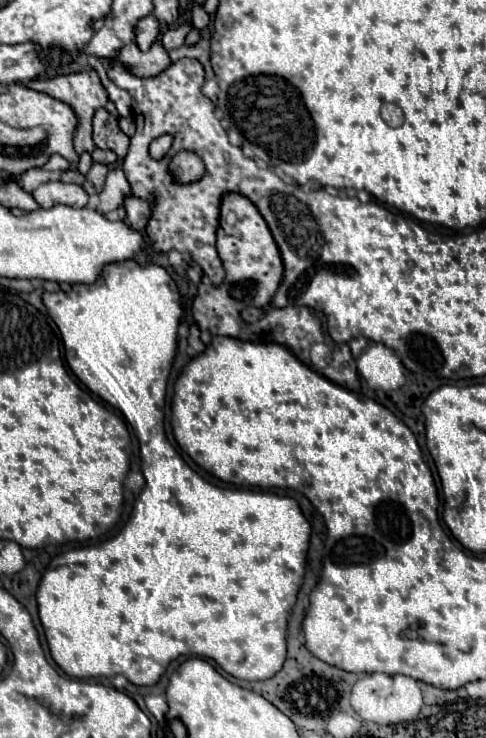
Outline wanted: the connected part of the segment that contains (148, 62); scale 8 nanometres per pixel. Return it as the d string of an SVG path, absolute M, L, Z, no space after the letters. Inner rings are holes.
M130 43L124 51L120 51L120 55L116 55L116 59L110 59L108 63L112 61L118 61L136 77L156 77L170 65L170 57L160 43L154 43L148 51L140 51L136 43Z

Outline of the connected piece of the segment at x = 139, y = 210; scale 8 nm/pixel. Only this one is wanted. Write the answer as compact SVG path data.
M132 195L132 197L126 197L124 209L128 213L130 227L136 229L136 231L144 231L148 219L150 219L150 203Z

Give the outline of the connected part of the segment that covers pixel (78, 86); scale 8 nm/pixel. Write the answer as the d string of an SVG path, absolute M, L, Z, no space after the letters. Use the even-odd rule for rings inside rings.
M88 69L88 71L80 71L80 73L70 73L70 75L56 75L52 79L32 79L26 83L30 89L34 91L42 91L66 105L72 107L72 111L78 117L78 129L74 133L74 149L78 155L82 155L84 151L92 151L92 115L96 109L104 107L108 101L108 91L100 81L100 75L96 69Z

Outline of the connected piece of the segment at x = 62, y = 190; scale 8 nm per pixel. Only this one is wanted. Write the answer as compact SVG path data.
M48 181L48 183L42 183L34 193L32 197L38 201L40 207L48 209L48 207L54 207L58 203L64 203L64 205L70 205L70 207L76 207L76 209L82 209L86 207L88 203L88 193L80 187L80 185L74 185L74 183L62 183L62 181Z

